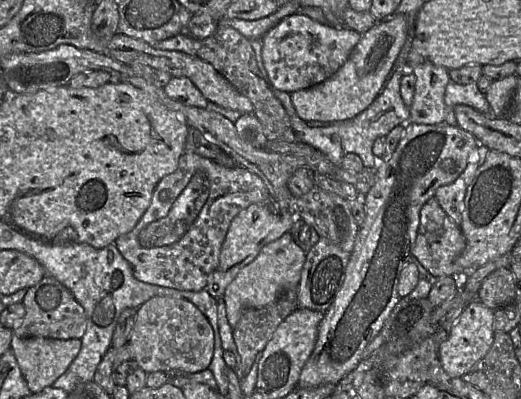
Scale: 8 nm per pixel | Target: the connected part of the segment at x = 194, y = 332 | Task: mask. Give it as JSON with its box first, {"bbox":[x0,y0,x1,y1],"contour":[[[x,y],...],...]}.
{"bbox":[128,296,214,373],"contour":[[[155,296],[138,308],[128,345],[133,360],[147,373],[195,373],[210,366],[214,331],[207,317],[192,302],[184,298]]]}

